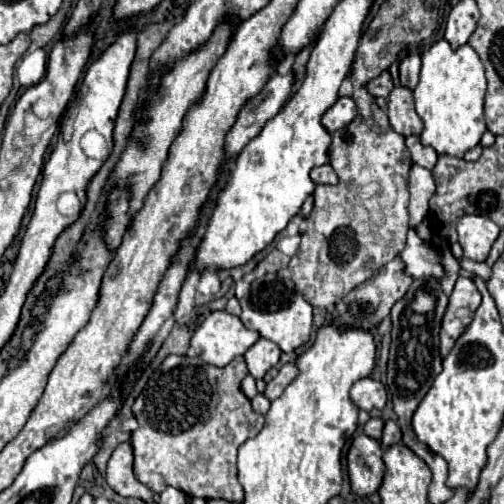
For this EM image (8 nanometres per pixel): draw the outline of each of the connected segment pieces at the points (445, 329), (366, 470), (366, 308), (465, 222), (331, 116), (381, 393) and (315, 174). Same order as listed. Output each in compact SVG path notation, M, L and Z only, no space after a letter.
M460 276L454 292L450 296L448 310L442 318L442 332L440 332L440 354L446 356L454 342L466 332L466 326L474 320L474 310L482 304L482 296L472 278Z
M360 434L352 440L348 450L348 476L352 492L360 496L370 496L376 492L384 478L384 462L380 442Z
M394 258L386 266L382 266L372 278L368 278L366 282L362 282L362 286L356 286L354 290L350 290L350 294L346 294L344 298L340 298L334 304L334 308L326 312L326 322L330 322L332 326L336 326L342 332L352 330L352 328L372 332L390 314L392 306L398 300L404 298L404 294L408 292L410 284L412 284L412 278L402 272L400 258Z
M468 214L458 220L458 242L470 260L486 262L498 234L500 228L486 216Z
M342 96L338 98L338 102L328 108L328 112L322 116L322 124L328 132L336 132L344 126L348 126L352 120L356 118L356 104L352 98Z
M362 378L352 386L350 398L360 410L366 410L366 412L370 412L372 408L382 410L386 404L386 390L380 382L372 378Z
M330 164L314 168L310 172L310 178L314 180L314 184L336 184L338 182L338 176L336 176L336 172L334 172L334 168Z

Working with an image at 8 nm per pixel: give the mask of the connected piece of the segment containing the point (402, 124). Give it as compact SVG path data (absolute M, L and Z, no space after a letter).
M398 86L388 96L388 118L392 128L402 136L418 136L424 128L422 118L414 110L412 90Z

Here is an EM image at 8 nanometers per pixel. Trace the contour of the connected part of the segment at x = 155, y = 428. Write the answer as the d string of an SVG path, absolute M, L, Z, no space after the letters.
M168 356L160 364L160 374L162 374L160 388L146 384L132 406L132 412L138 420L138 430L132 432L136 478L154 492L162 492L166 486L174 486L188 496L200 496L206 500L224 498L228 502L242 502L244 494L236 478L238 474L236 452L242 442L252 438L264 426L264 416L252 410L250 400L240 390L240 382L248 374L244 358L238 356L228 366L218 368L218 392L212 368L208 368L208 364L196 356Z

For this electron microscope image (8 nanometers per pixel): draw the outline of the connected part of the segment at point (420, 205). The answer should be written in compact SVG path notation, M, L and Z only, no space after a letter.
M414 164L412 170L410 170L408 188L410 188L410 206L408 206L410 226L416 228L424 220L424 216L428 212L428 202L434 196L434 190L436 190L432 172L428 168Z

